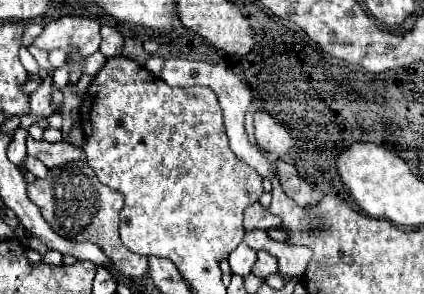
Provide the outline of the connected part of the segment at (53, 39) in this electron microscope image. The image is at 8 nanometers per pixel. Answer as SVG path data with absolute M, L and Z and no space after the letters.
M60 17L50 21L34 39L34 45L44 51L62 49L66 55L80 53L84 57L98 51L102 37L100 23L88 17Z

